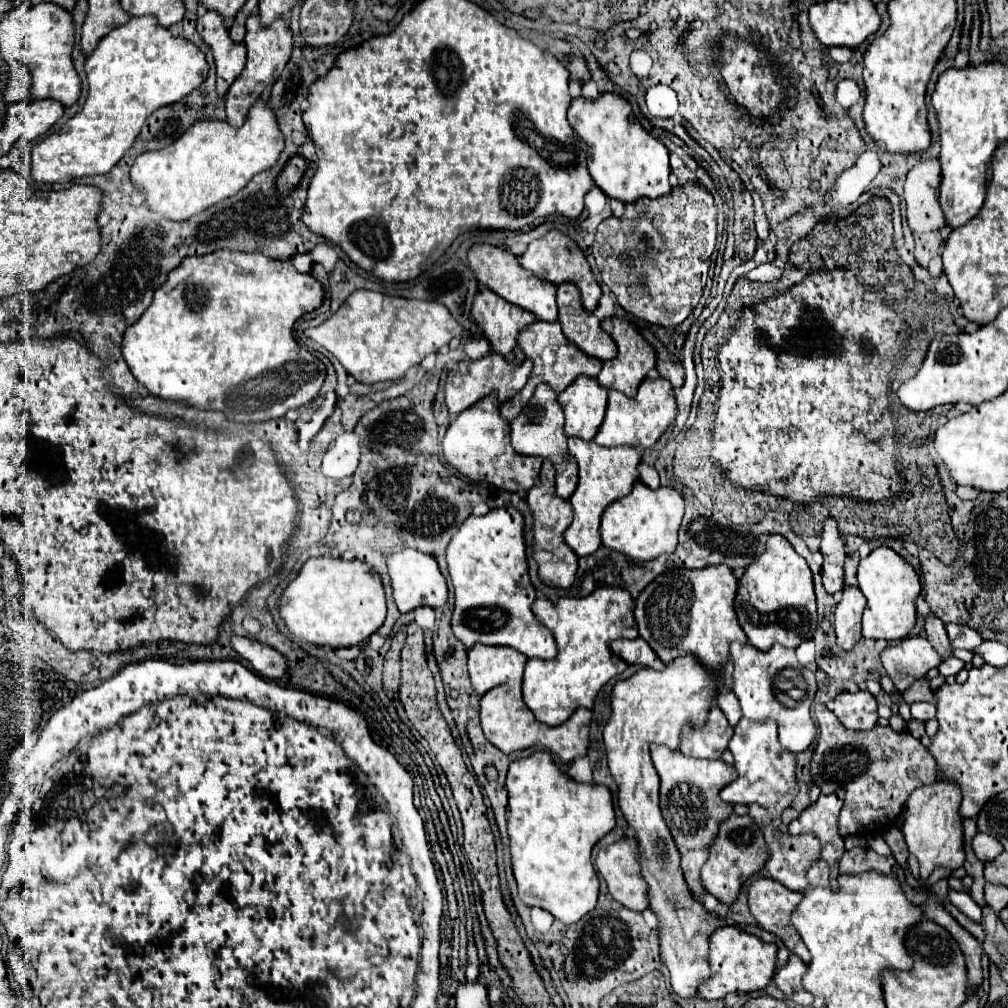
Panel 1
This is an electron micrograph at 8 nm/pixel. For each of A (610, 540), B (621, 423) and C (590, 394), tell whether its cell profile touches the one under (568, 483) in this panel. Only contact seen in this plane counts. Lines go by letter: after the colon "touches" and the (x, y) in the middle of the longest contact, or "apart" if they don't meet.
A: apart
B: apart
C: touches (563, 416)

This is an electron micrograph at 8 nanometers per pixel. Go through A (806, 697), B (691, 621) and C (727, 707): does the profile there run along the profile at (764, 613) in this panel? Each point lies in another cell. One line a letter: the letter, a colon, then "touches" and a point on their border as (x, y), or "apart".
A: touches (771, 647)
B: touches (736, 613)
C: apart

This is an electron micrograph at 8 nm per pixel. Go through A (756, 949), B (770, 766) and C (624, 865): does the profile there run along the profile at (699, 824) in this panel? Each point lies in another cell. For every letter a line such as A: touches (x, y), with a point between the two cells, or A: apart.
A: apart
B: touches (726, 785)
C: apart

